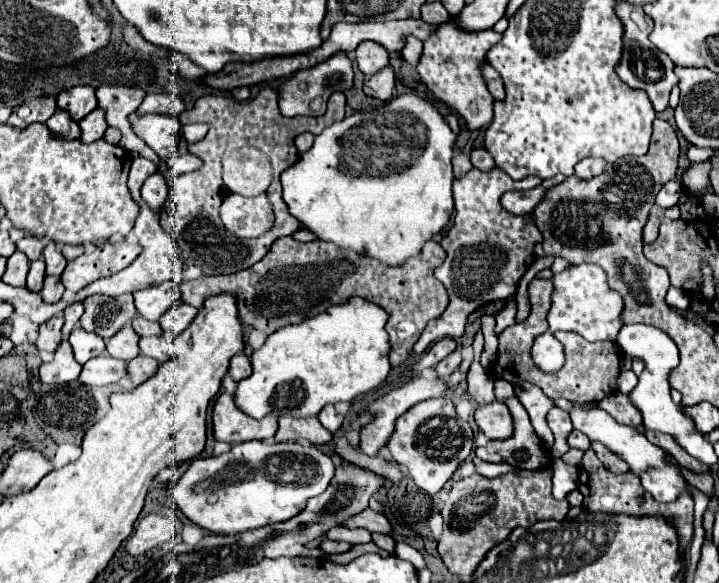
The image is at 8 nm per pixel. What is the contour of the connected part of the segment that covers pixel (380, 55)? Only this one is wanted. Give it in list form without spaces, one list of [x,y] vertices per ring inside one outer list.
[[[370,40],[362,42],[362,46],[358,46],[358,50],[356,50],[354,54],[356,54],[358,68],[360,68],[366,76],[382,70],[384,66],[388,66],[388,60],[390,60],[388,50],[386,50],[384,46],[378,46],[376,42],[370,42]]]

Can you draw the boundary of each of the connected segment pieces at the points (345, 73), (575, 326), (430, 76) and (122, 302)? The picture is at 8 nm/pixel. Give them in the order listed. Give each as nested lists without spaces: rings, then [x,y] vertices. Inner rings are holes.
[[[334,54],[328,60],[320,62],[318,66],[298,70],[288,78],[288,82],[280,88],[280,110],[284,116],[298,116],[298,114],[312,114],[310,102],[314,98],[322,98],[324,102],[332,92],[346,92],[354,86],[354,70],[352,70],[352,60],[348,54]]]
[[[580,264],[570,266],[562,274],[552,278],[554,282],[554,304],[547,315],[550,332],[560,331],[578,332],[589,342],[616,341],[616,334],[622,326],[620,312],[622,312],[622,296],[614,292],[608,282],[606,274],[596,264]]]
[[[452,22],[442,24],[426,42],[424,52],[418,64],[418,76],[426,88],[444,104],[448,104],[464,120],[470,132],[480,130],[492,120],[492,102],[494,98],[486,90],[486,84],[480,76],[478,66],[486,60],[486,52],[502,38],[494,30],[482,30],[478,34],[468,34],[458,30]]]
[[[94,294],[84,298],[84,314],[80,318],[80,326],[84,330],[92,330],[104,340],[114,336],[128,320],[136,316],[132,294],[122,294],[118,298],[106,298],[102,294]]]

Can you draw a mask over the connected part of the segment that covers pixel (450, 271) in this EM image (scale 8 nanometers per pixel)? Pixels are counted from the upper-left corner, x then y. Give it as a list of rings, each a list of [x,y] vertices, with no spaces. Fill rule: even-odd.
[[[472,168],[468,174],[464,174],[462,178],[454,180],[456,218],[454,218],[454,226],[448,230],[448,236],[444,236],[444,240],[442,240],[442,246],[448,252],[446,262],[440,268],[436,268],[436,278],[440,282],[444,282],[444,286],[448,288],[450,304],[440,314],[440,318],[434,318],[434,320],[428,322],[428,326],[422,332],[422,336],[414,344],[414,352],[416,354],[422,354],[428,348],[428,344],[432,344],[434,340],[440,340],[440,338],[446,338],[446,336],[450,336],[450,338],[462,336],[470,312],[474,312],[478,306],[482,306],[486,302],[506,300],[508,296],[512,296],[516,292],[518,280],[524,276],[524,272],[536,260],[536,256],[534,256],[534,244],[542,240],[542,234],[538,232],[536,224],[526,222],[522,216],[514,216],[510,212],[504,212],[502,206],[500,206],[500,198],[508,191],[530,190],[540,184],[542,184],[542,180],[538,176],[528,176],[528,178],[522,178],[522,180],[516,182],[506,172],[502,172],[500,168],[494,168],[490,172],[482,172],[482,170]]]

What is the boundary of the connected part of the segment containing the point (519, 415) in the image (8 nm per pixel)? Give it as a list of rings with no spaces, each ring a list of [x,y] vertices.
[[[508,398],[504,402],[513,418],[514,432],[512,438],[492,440],[484,448],[476,448],[476,456],[488,462],[508,462],[520,464],[524,470],[538,470],[550,464],[548,450],[540,444],[534,431],[526,408],[518,398]]]

